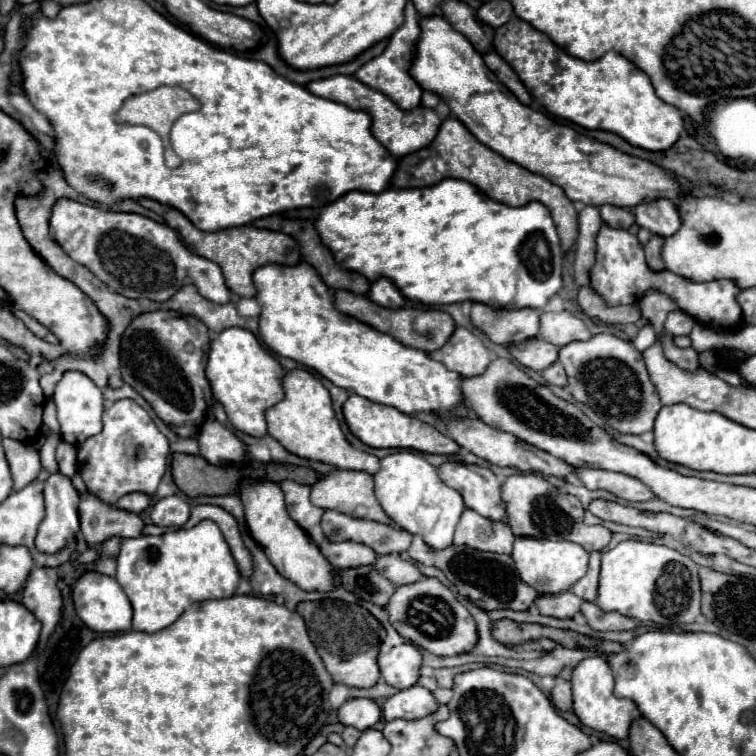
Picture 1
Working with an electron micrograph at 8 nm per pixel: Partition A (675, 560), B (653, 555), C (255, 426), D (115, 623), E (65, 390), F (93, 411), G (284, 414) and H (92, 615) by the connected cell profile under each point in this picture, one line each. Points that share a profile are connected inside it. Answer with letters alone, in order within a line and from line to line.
A B
C
D H
E F
G

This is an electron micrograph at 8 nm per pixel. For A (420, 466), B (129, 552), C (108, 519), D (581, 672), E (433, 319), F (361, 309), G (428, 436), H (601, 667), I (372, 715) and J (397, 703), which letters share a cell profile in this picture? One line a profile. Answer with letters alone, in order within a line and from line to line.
A
B
C
D H
E F
G
I
J

